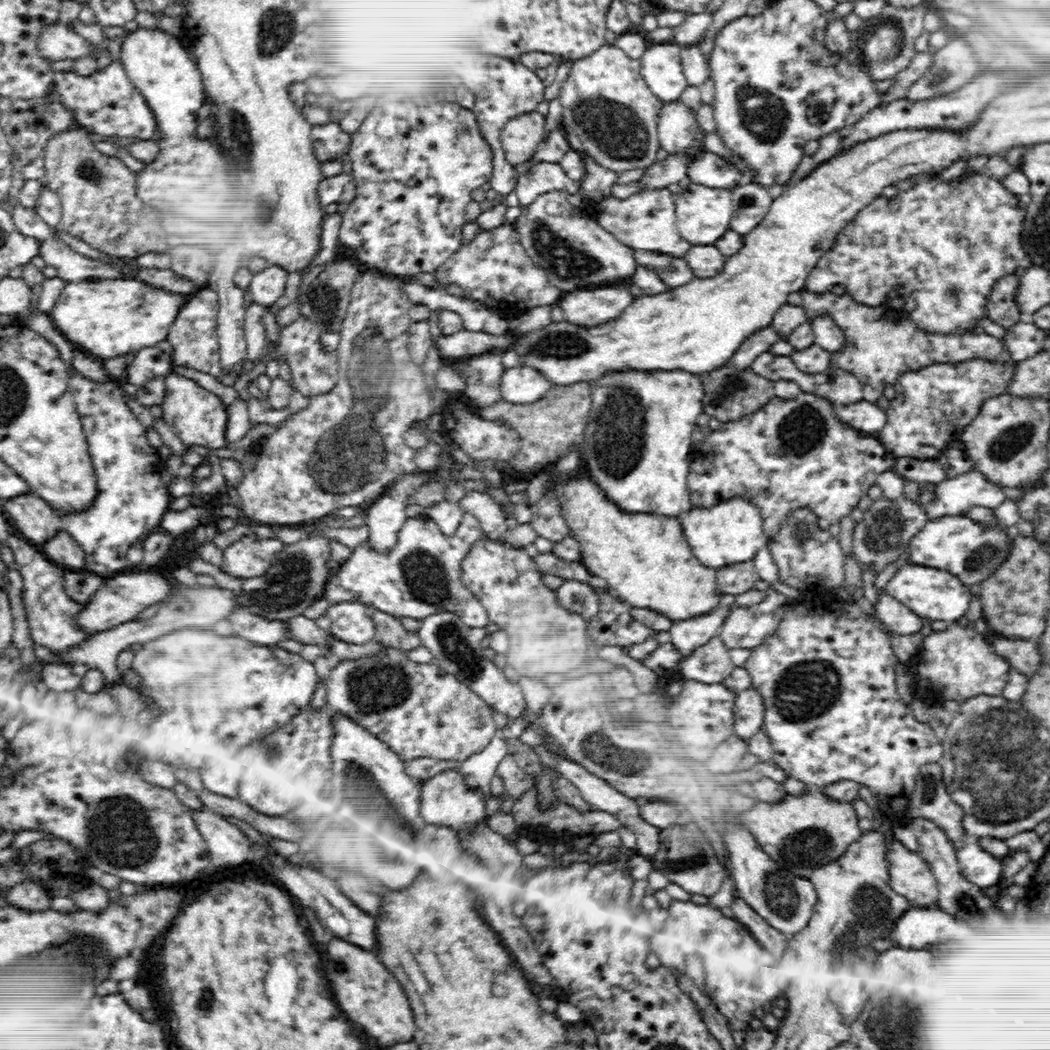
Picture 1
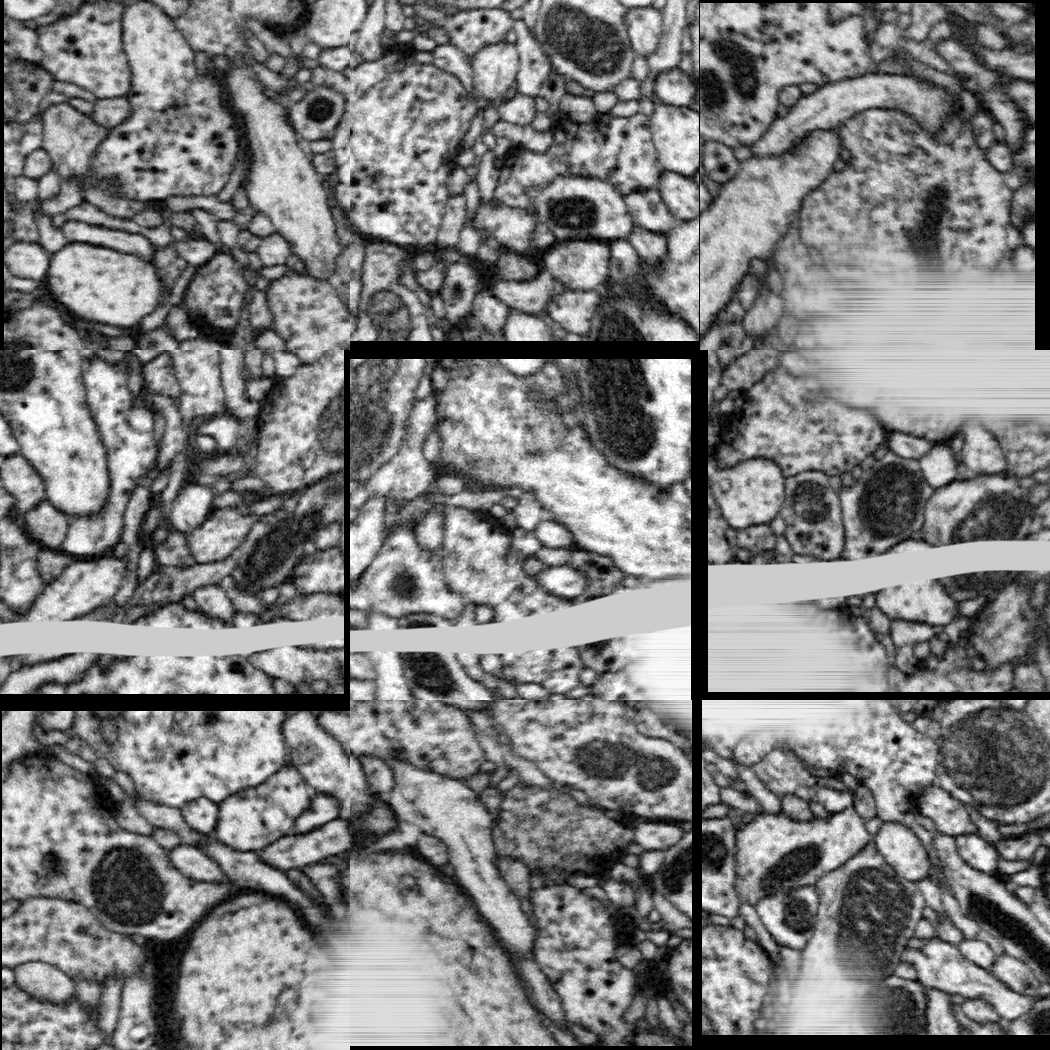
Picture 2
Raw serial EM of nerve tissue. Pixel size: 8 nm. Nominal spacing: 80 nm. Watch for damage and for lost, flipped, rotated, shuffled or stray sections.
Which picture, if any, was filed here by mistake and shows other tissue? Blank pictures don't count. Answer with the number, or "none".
none

